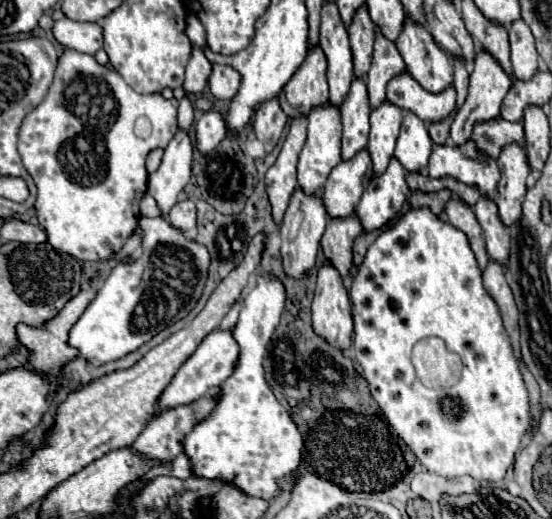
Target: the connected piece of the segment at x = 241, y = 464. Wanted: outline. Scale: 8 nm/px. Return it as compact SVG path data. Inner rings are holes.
M259 270L255 288L243 296L239 322L233 338L239 344L239 360L233 374L217 388L217 406L211 414L197 422L189 434L183 436L183 452L191 462L191 472L207 480L223 480L237 486L249 496L267 502L281 494L279 480L295 472L301 462L303 436L293 424L289 412L277 402L275 394L265 382L263 354L279 324L285 306L283 284L269 272Z

